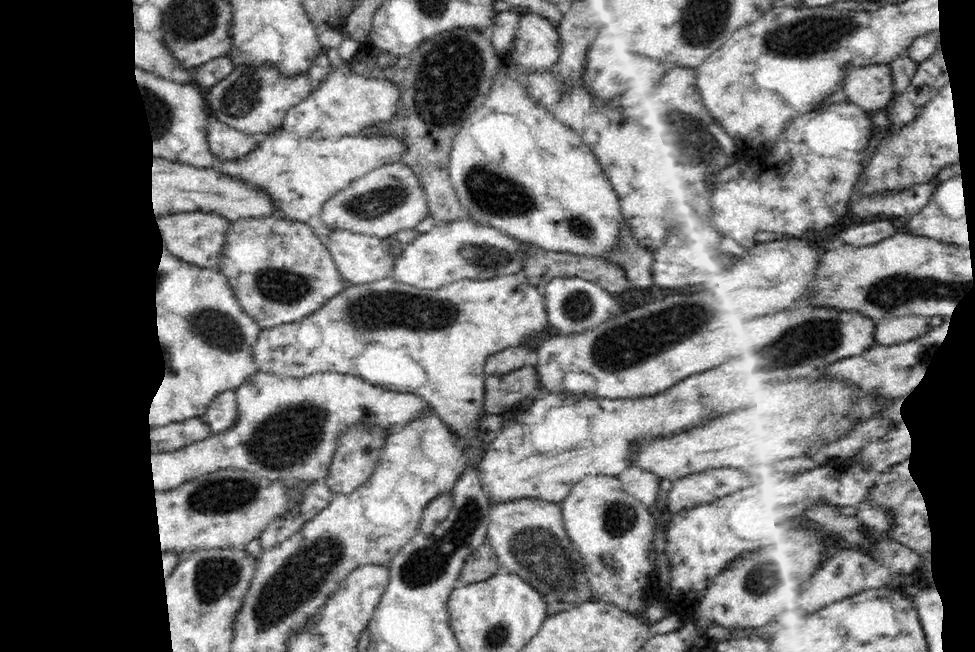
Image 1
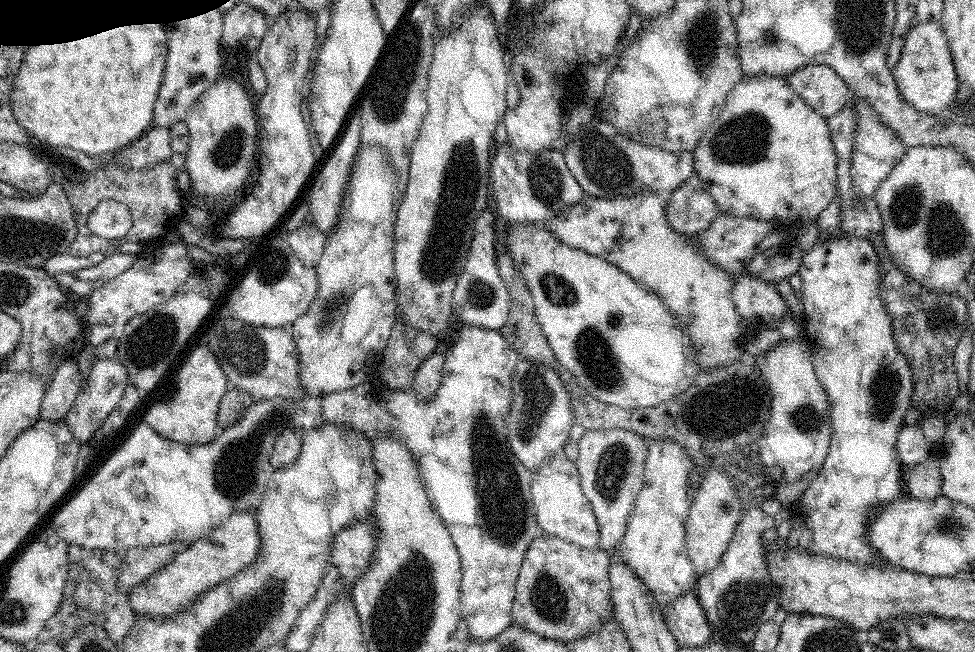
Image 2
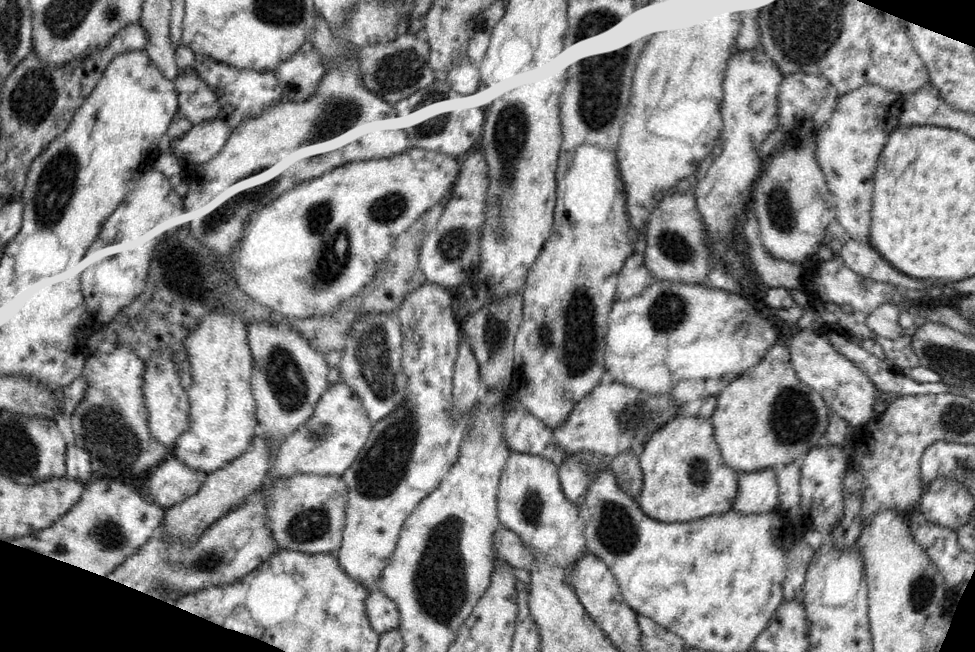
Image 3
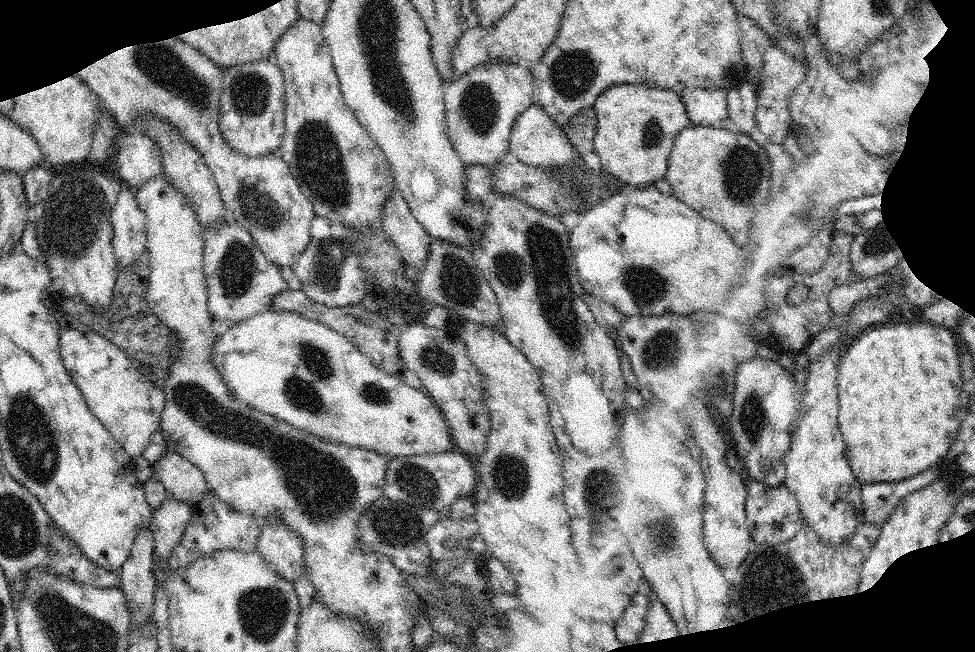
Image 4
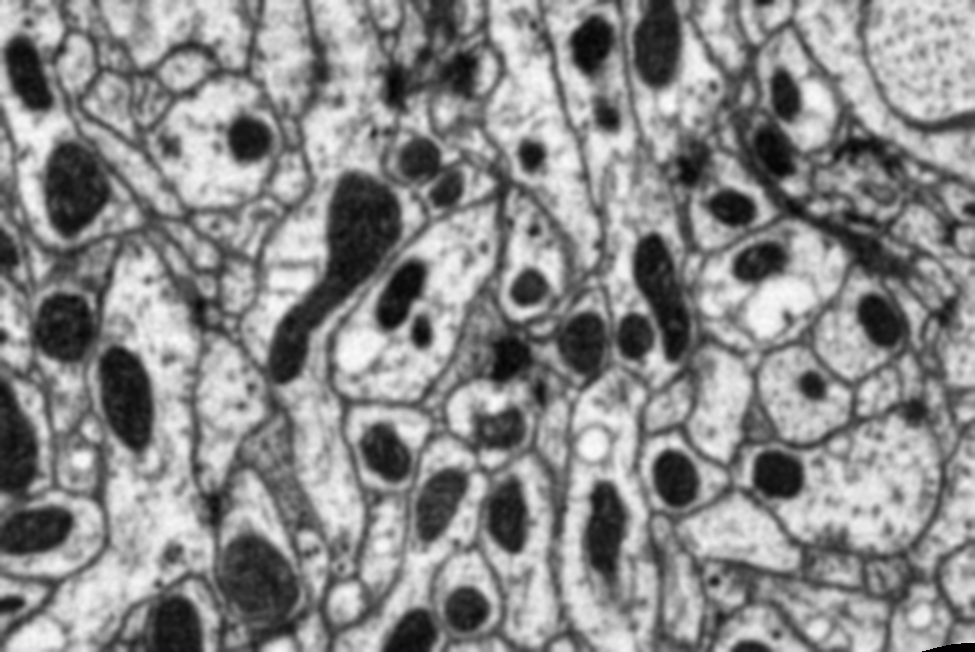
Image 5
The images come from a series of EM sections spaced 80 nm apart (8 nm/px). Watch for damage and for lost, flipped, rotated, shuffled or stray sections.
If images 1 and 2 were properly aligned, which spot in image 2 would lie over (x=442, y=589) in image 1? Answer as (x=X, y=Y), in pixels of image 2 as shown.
(x=211, y=453)

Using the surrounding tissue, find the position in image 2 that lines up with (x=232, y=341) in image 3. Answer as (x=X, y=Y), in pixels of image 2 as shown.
(x=666, y=449)

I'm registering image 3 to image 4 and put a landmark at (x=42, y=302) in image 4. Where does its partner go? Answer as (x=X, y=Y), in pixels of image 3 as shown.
(x=67, y=343)

